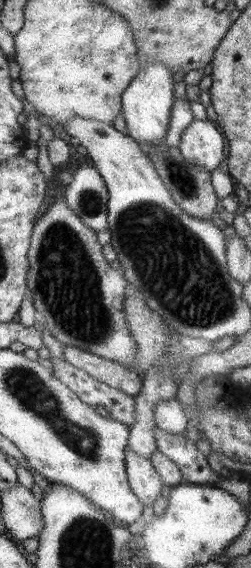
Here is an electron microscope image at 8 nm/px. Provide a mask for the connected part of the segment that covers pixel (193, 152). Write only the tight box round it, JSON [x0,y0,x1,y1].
[178,119,224,173]

